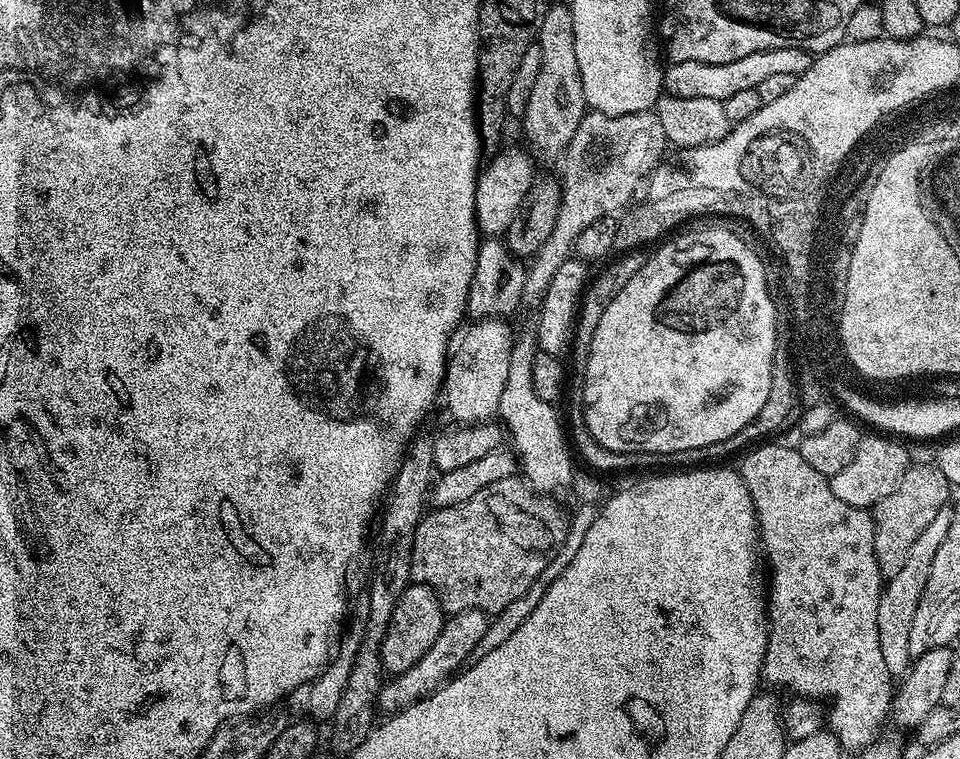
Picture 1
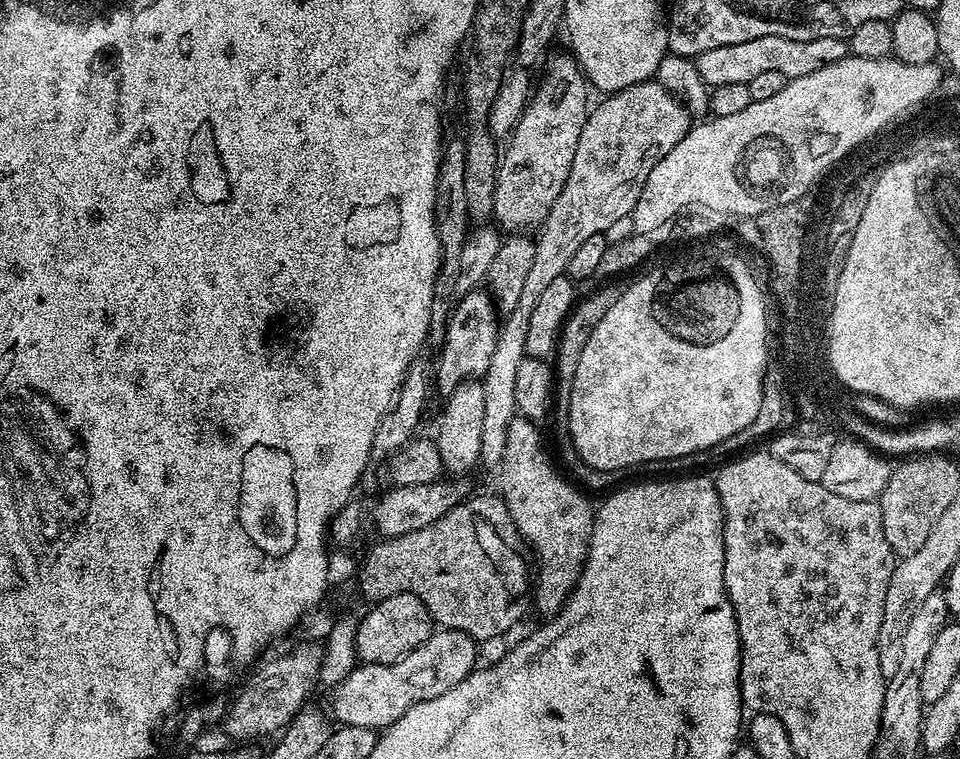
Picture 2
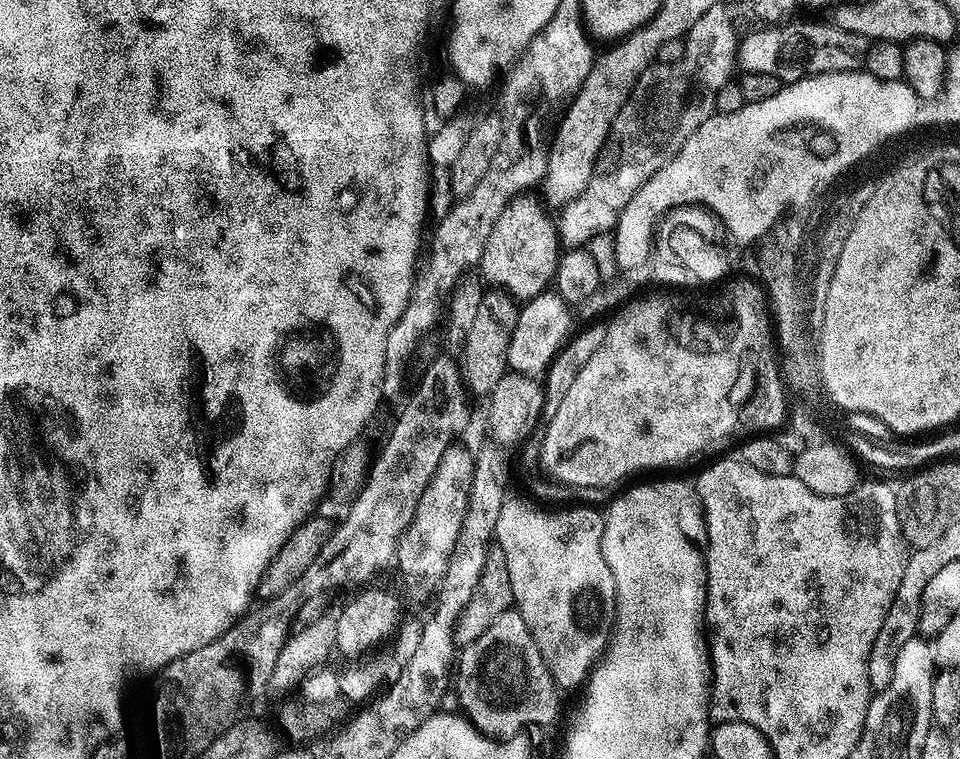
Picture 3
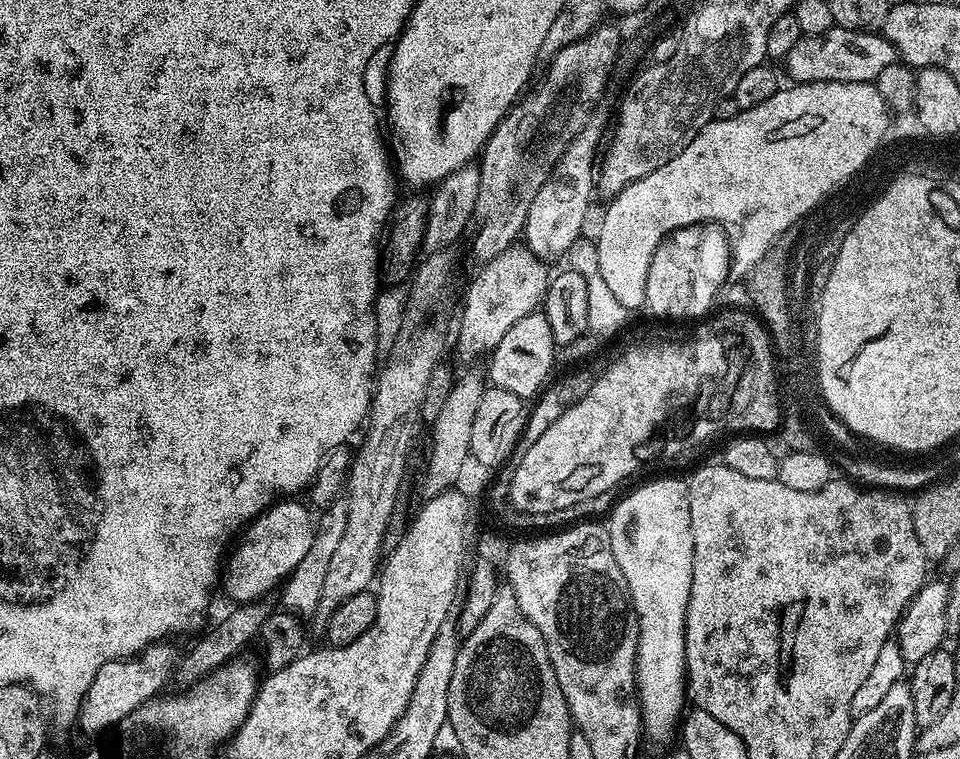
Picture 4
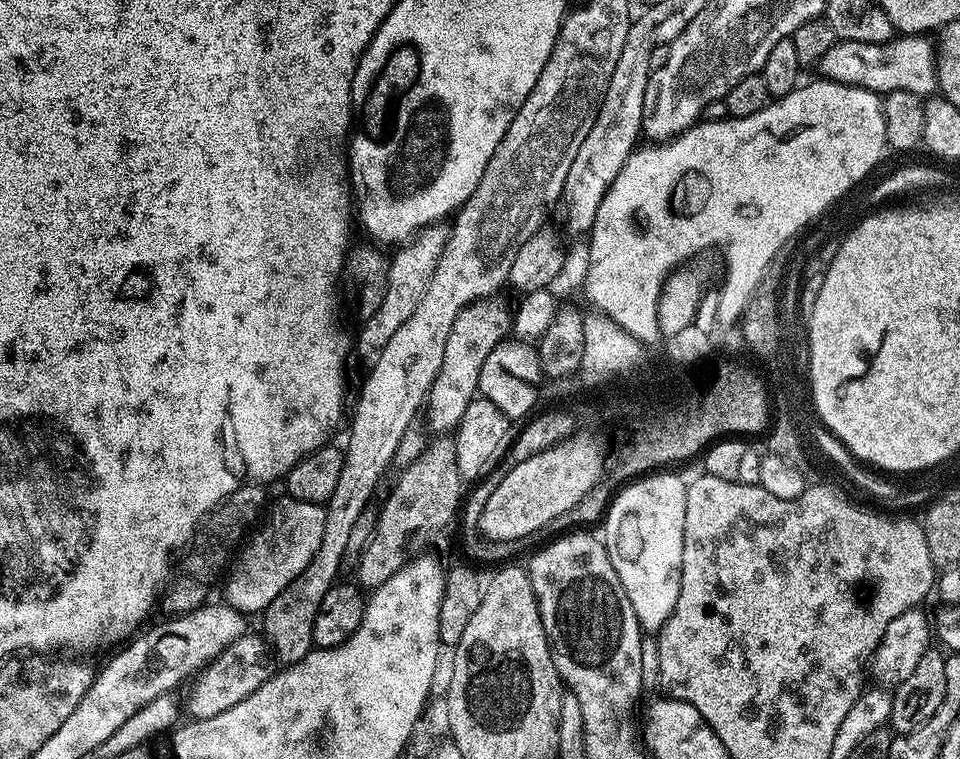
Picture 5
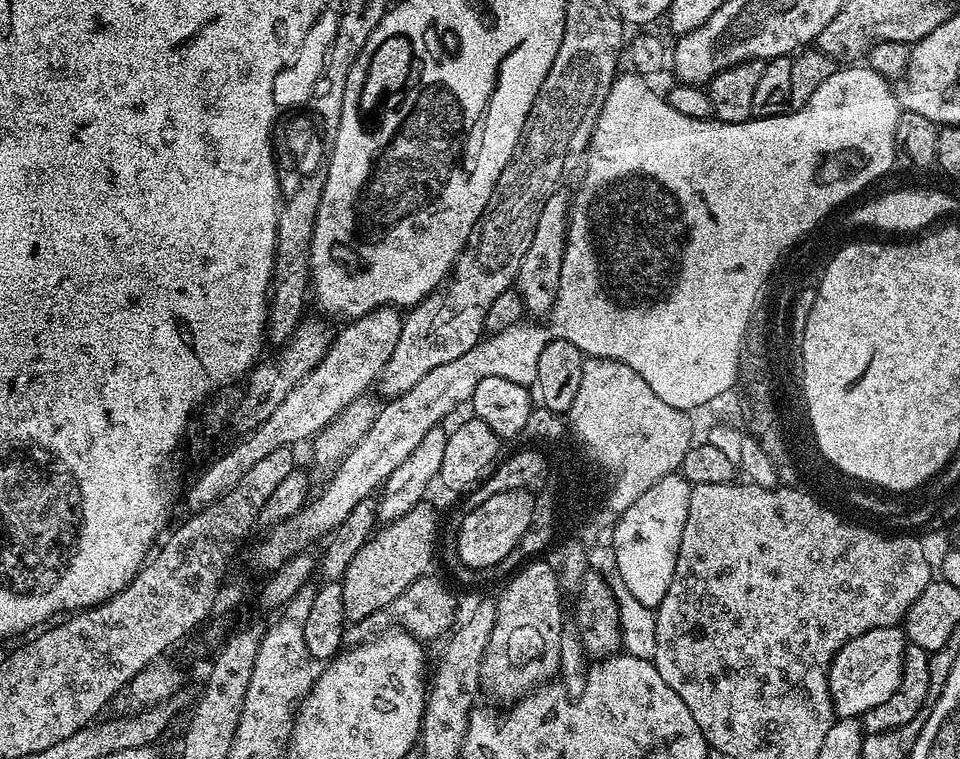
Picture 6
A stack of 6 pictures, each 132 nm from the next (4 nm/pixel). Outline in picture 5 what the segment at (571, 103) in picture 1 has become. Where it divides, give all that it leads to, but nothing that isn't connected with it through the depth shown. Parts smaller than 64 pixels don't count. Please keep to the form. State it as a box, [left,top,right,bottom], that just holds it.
[424,300,511,435]

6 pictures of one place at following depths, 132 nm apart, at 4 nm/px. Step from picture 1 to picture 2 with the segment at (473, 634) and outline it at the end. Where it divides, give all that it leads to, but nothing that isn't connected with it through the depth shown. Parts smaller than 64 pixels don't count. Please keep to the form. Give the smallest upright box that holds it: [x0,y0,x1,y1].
[330,628,478,730]

